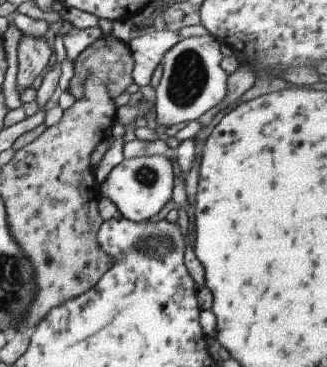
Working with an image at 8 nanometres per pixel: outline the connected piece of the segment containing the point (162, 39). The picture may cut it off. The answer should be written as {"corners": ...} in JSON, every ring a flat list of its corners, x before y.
{"corners":[[152,32,134,37,126,43,134,59,131,71,132,83,139,87,149,85,152,71,163,59,164,50,178,41,176,32]]}

